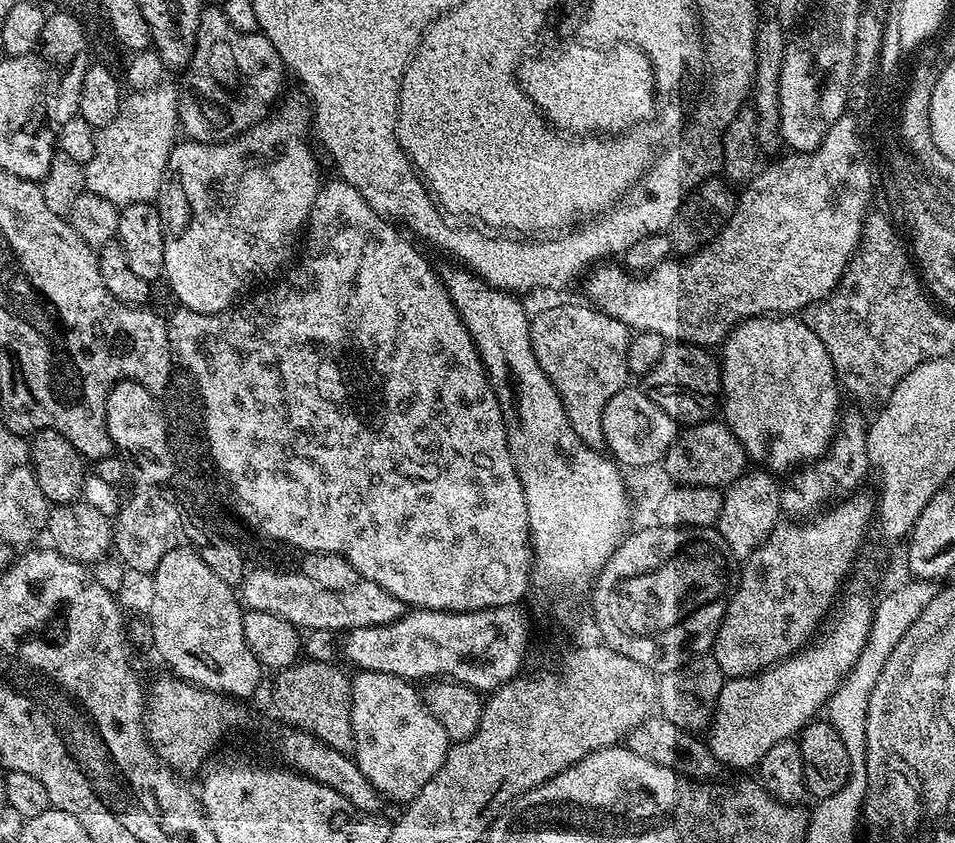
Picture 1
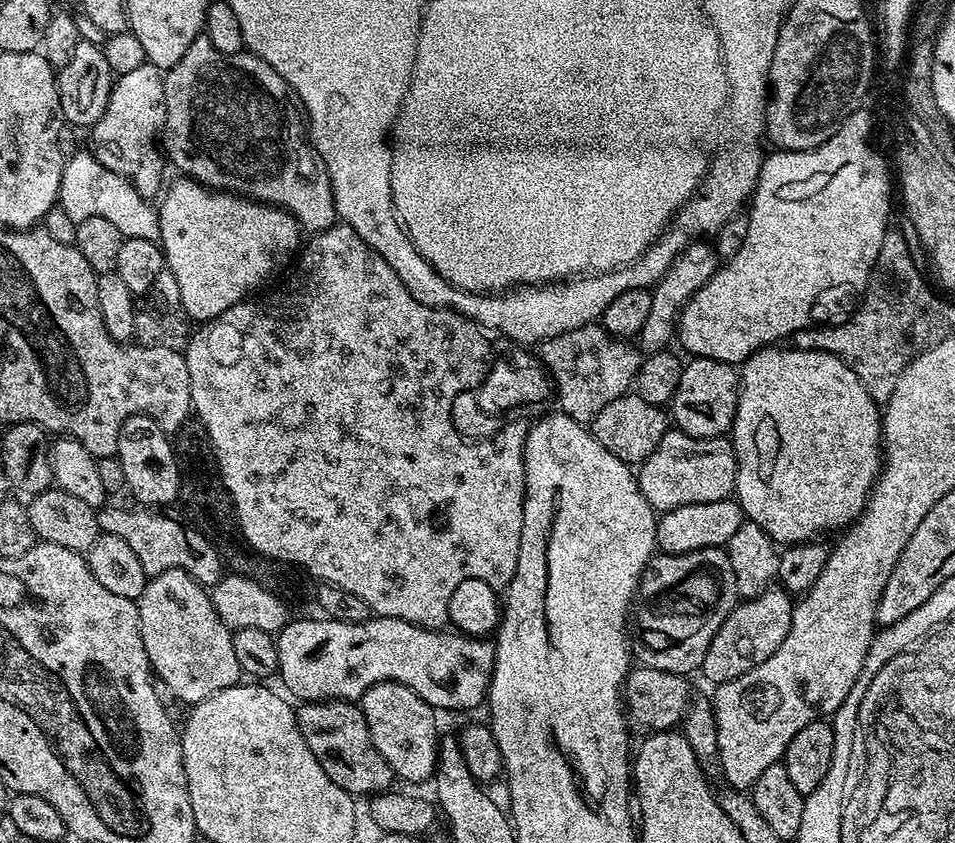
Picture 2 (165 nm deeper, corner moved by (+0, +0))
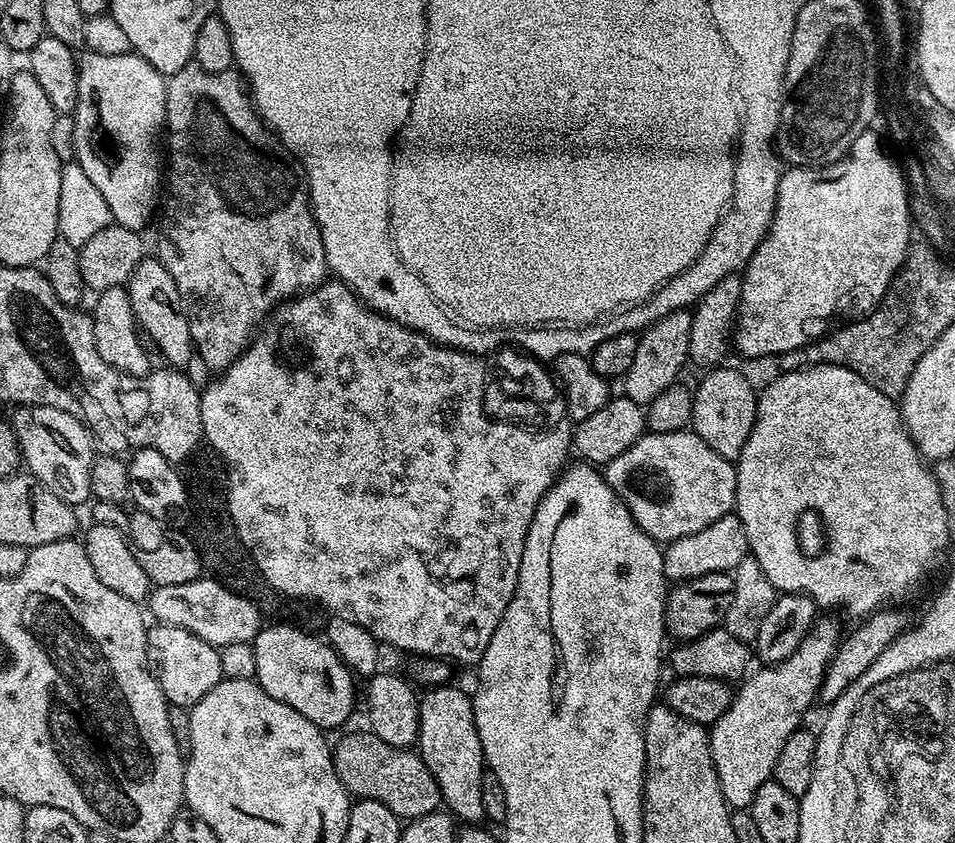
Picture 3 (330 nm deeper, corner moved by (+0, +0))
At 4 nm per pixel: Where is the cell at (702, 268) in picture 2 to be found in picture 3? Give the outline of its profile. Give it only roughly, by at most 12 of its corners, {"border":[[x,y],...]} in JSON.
{"border":[[691,311],[639,333],[623,395],[647,406],[689,363]]}

